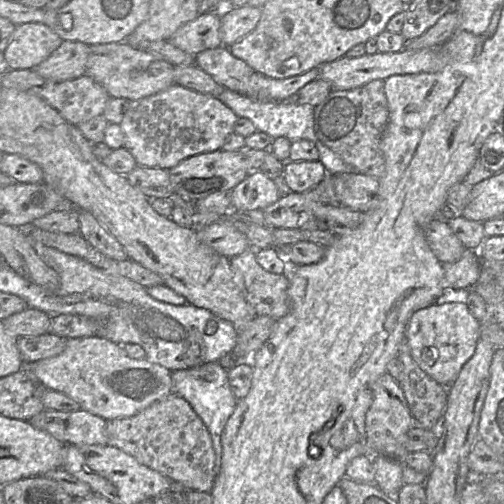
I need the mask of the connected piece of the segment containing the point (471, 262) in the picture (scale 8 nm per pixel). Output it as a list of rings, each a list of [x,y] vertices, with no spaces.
[[[465,249],[459,260],[442,264],[446,287],[471,289],[482,279],[478,250]]]

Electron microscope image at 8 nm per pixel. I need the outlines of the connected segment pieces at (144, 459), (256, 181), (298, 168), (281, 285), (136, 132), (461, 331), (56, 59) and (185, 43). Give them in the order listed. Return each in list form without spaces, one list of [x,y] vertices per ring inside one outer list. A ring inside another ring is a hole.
[[[170,394],[132,416],[107,420],[106,432],[108,445],[123,450],[140,464],[160,472],[173,484],[200,492],[212,490],[216,478],[216,457],[211,435],[184,398]]]
[[[260,170],[250,172],[232,189],[231,210],[263,210],[281,197],[272,179]]]
[[[320,160],[284,163],[284,177],[292,192],[306,192],[318,185],[327,175]]]
[[[248,249],[230,258],[235,282],[257,316],[279,319],[290,309],[288,298],[289,276],[263,269],[256,260],[256,252]]]
[[[173,84],[156,94],[131,100],[119,126],[124,135],[123,147],[132,154],[137,166],[169,170],[191,156],[221,150],[226,137],[234,132],[237,119],[238,116],[217,97]]]
[[[465,303],[432,304],[412,314],[405,337],[418,366],[436,382],[448,387],[474,354],[480,328],[480,322]]]
[[[63,41],[61,45],[57,49],[55,49],[49,57],[47,57],[37,67],[35,67],[35,69],[28,70],[35,70],[42,77],[54,82],[62,82],[66,80],[75,79],[86,73],[86,62],[89,55],[89,51],[90,45],[87,45],[85,43],[79,41]]]
[[[220,14],[198,15],[194,20],[180,26],[167,41],[193,56],[204,50],[222,46]]]

